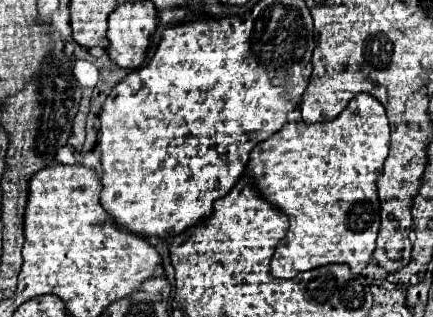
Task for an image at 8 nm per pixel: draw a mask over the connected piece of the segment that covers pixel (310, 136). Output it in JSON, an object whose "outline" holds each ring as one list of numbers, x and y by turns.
{"outline":[[359,93,351,99,347,109,333,121,307,125,285,123,271,139,259,143,249,157,247,175,257,187,263,199,283,211,289,219,289,231,283,243,277,245,269,263,269,271,279,279,293,279,301,271,309,271,321,265,345,263,353,273,361,273,367,267,379,231,379,199,377,199,377,173,389,153,389,121,385,107,369,93]]}

